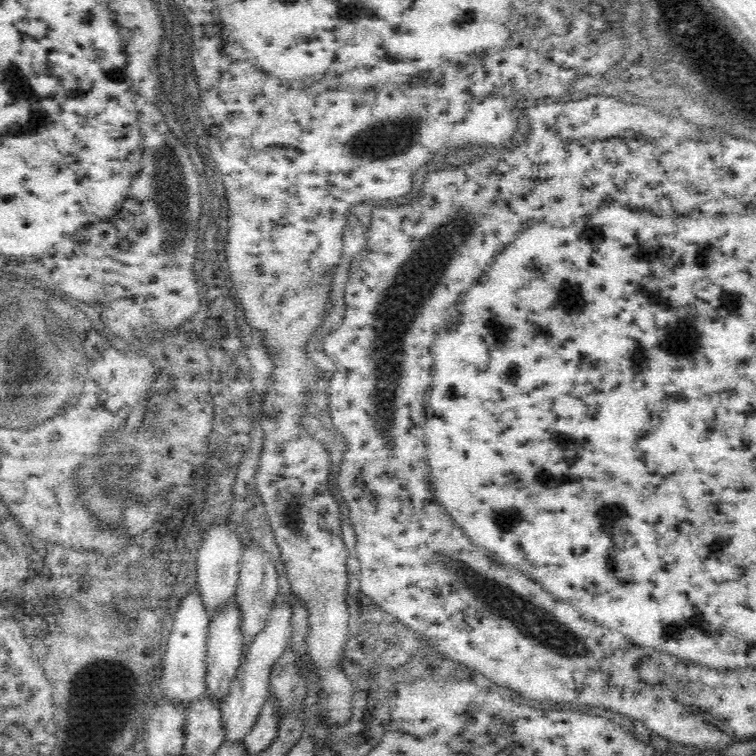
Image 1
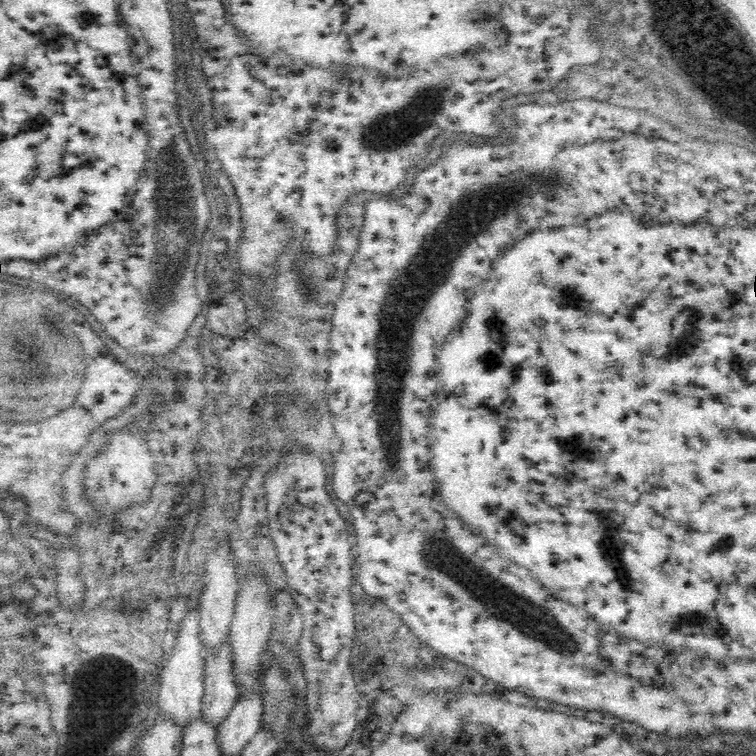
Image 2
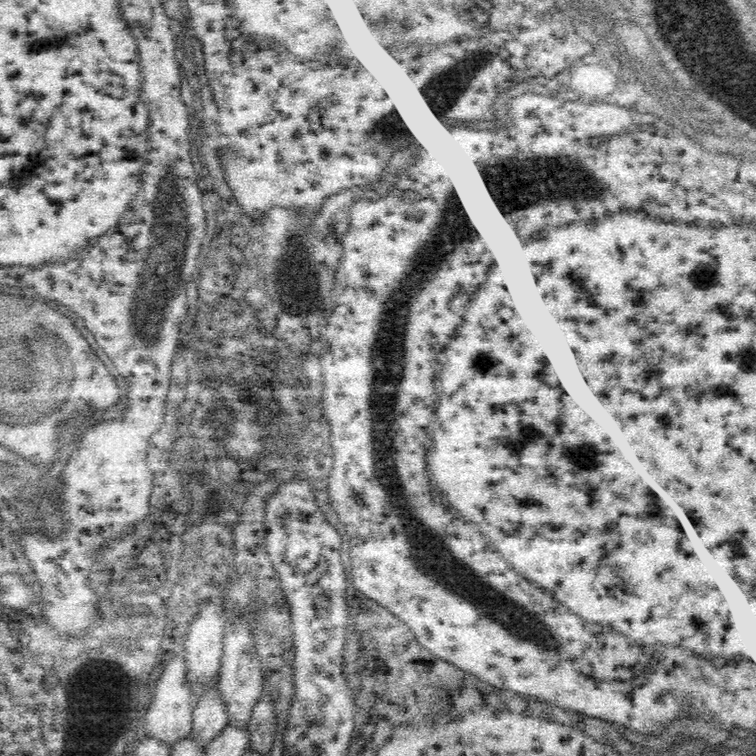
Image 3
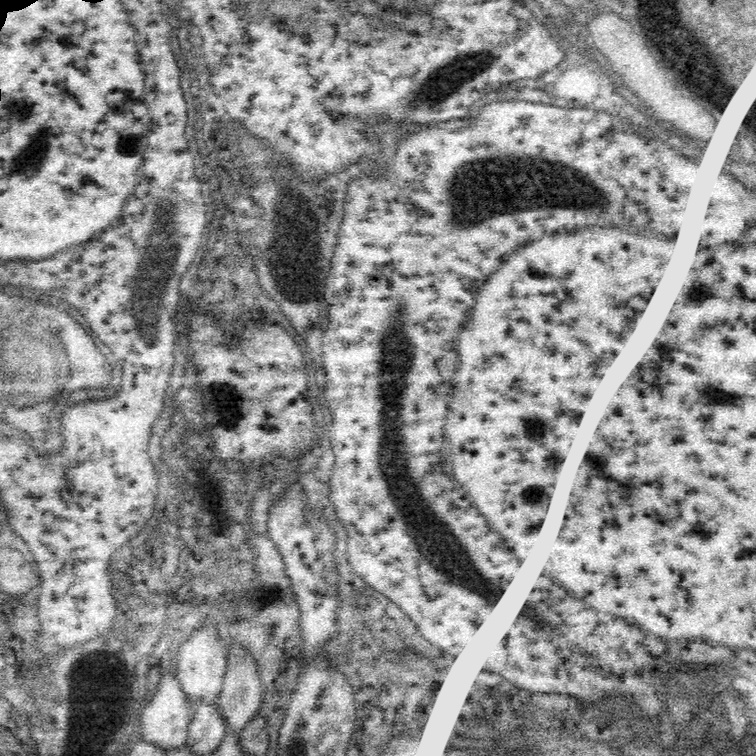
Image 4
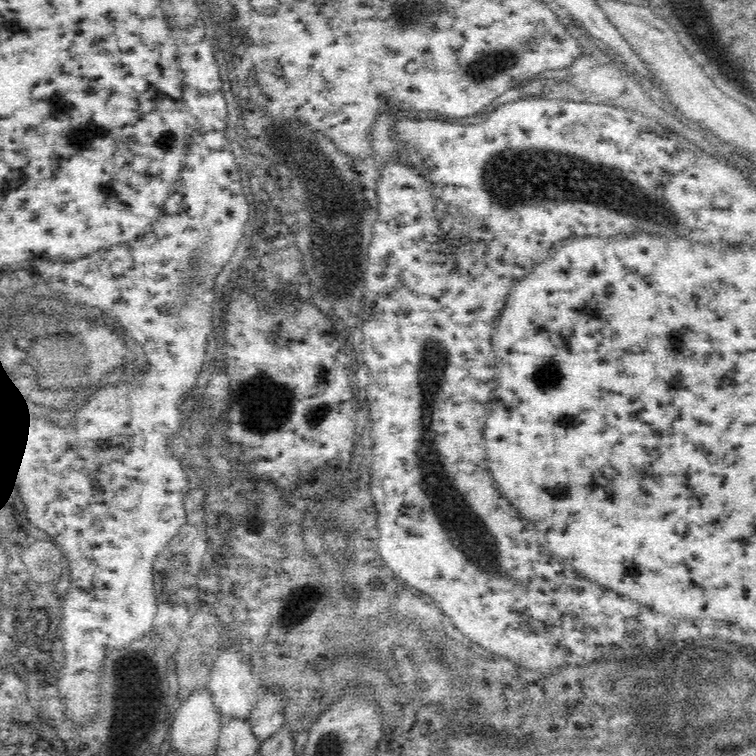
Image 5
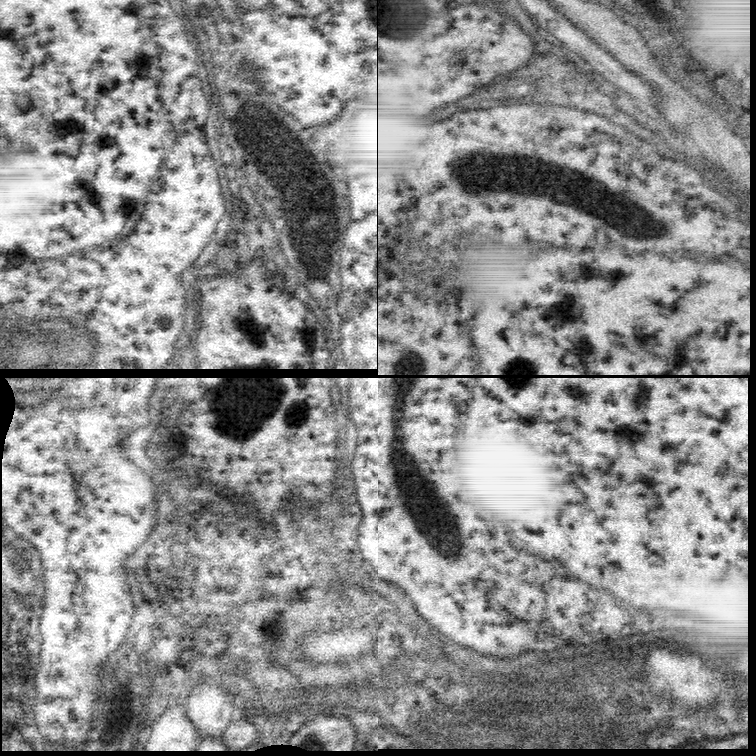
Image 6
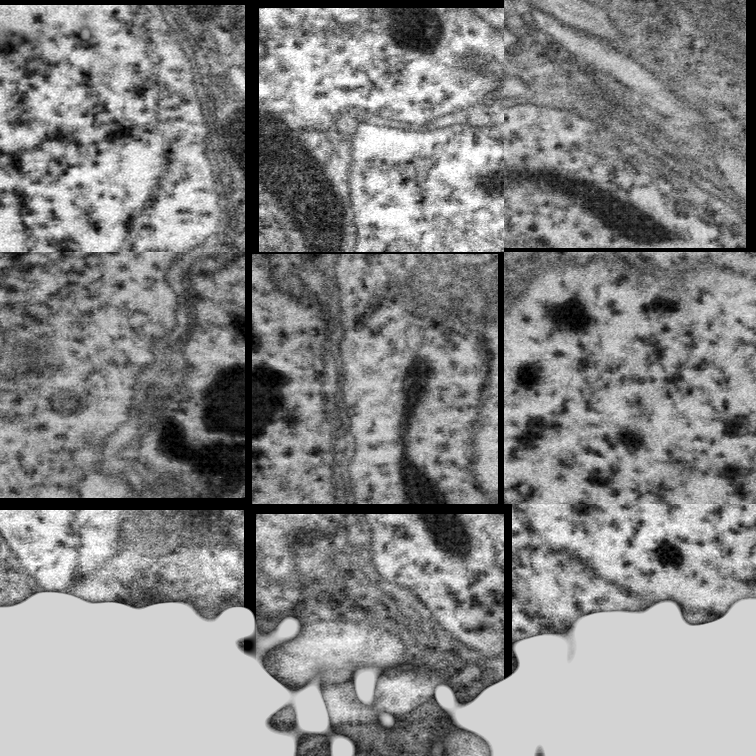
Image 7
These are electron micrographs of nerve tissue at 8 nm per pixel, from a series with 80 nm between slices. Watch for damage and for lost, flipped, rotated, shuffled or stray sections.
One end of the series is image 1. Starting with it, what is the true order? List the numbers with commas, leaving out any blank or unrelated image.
1, 2, 3, 4, 5, 6, 7

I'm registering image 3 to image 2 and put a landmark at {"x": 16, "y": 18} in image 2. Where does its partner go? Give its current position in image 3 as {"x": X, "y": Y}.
{"x": 13, "y": 20}

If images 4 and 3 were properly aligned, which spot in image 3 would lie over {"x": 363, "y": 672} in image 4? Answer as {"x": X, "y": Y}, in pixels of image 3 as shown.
{"x": 366, "y": 680}

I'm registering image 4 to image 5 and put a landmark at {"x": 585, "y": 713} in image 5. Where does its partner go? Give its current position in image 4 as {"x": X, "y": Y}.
{"x": 575, "y": 725}

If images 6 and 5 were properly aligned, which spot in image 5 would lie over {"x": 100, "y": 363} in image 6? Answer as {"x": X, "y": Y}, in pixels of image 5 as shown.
{"x": 125, "y": 366}

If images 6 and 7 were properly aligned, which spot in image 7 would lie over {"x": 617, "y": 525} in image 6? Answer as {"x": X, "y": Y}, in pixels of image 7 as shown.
{"x": 634, "y": 528}

